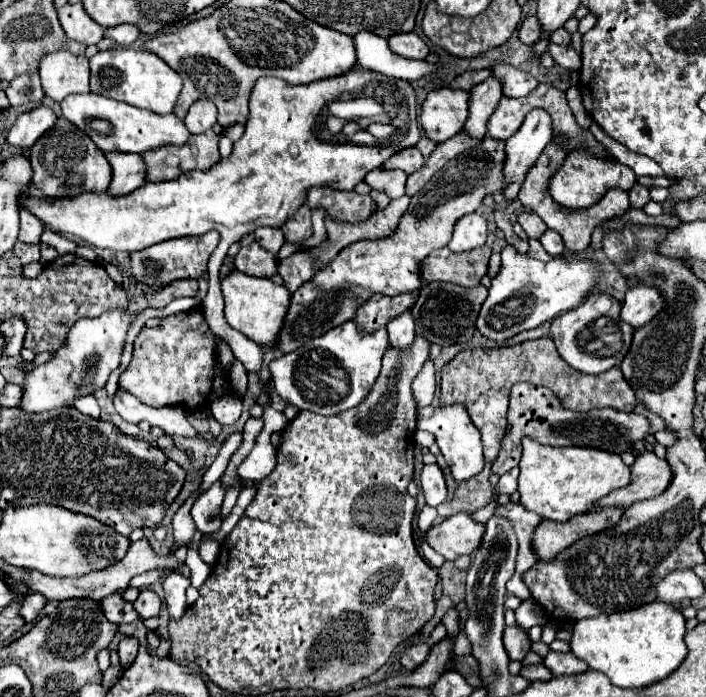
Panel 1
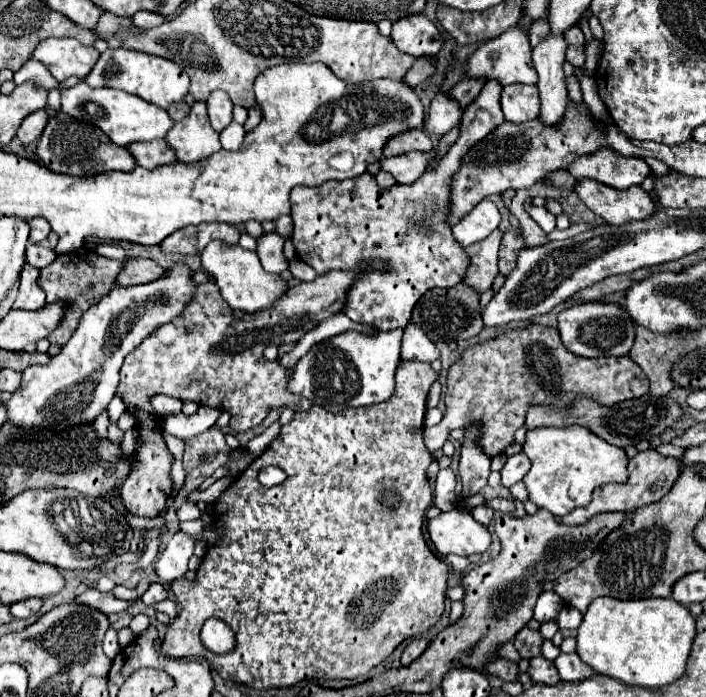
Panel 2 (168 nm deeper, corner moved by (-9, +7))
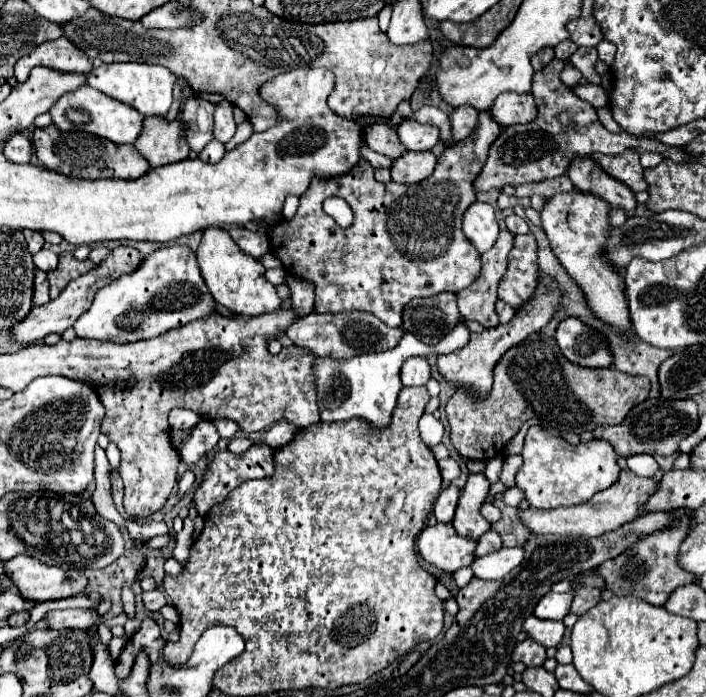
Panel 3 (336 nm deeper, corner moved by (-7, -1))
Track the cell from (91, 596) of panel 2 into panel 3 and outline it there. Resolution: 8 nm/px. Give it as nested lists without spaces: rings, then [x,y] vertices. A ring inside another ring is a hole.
[[[63,609],[45,615],[51,629],[89,629],[101,623],[103,615],[95,609]]]

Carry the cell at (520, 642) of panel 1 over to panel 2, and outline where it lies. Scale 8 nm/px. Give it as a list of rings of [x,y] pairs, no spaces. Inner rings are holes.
[[[523,627],[517,637],[515,637],[515,649],[519,651],[519,655],[523,659],[533,659],[537,655],[541,655],[541,643],[543,643],[543,637],[539,631],[533,631],[529,627]]]

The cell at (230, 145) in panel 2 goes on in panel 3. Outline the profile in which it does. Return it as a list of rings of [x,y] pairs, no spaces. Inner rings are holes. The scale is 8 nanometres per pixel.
[[[211,141],[209,145],[207,145],[207,149],[203,149],[203,153],[199,155],[203,161],[209,161],[209,163],[219,163],[223,157],[225,157],[225,145],[223,143],[219,143],[219,141]]]

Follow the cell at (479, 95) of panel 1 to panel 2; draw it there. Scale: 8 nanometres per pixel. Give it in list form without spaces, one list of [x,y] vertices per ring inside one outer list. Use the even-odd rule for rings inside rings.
[[[487,81],[483,85],[479,97],[463,113],[461,135],[455,141],[455,145],[443,155],[443,159],[439,159],[437,165],[433,165],[431,171],[425,171],[423,177],[411,185],[397,183],[393,187],[381,189],[377,185],[375,177],[365,171],[353,179],[327,181],[319,187],[295,187],[291,191],[291,217],[295,223],[291,241],[295,245],[297,257],[301,261],[305,261],[307,265],[311,265],[319,275],[325,275],[333,269],[357,273],[351,289],[347,291],[347,301],[343,307],[347,317],[351,317],[353,321],[371,323],[371,325],[379,327],[381,331],[405,327],[409,323],[411,311],[421,295],[425,295],[429,289],[435,289],[435,287],[447,289],[447,287],[453,287],[463,281],[467,265],[469,265],[469,257],[451,233],[451,225],[449,225],[449,205],[451,205],[449,193],[451,191],[449,191],[449,187],[451,187],[453,175],[457,173],[467,151],[505,121],[501,103],[499,103],[499,95],[501,95],[501,85],[495,81]],[[371,259],[379,259],[379,261],[387,263],[387,269],[373,269],[373,267],[363,269],[361,265]]]

